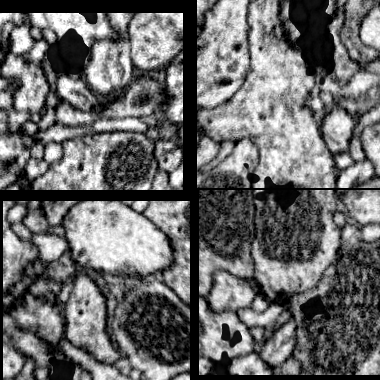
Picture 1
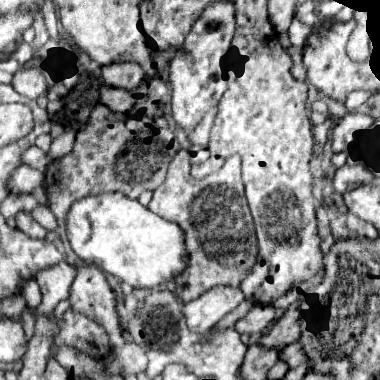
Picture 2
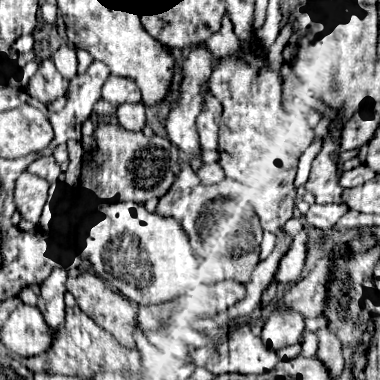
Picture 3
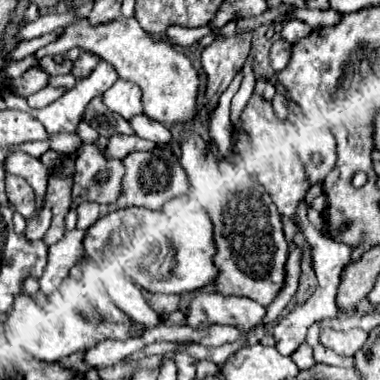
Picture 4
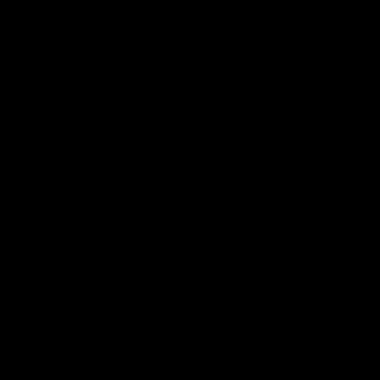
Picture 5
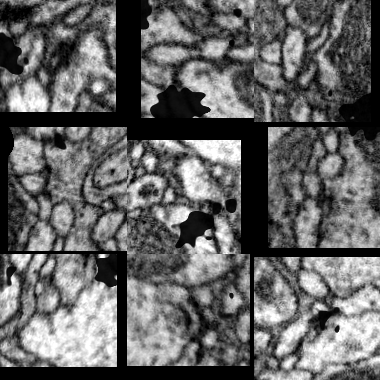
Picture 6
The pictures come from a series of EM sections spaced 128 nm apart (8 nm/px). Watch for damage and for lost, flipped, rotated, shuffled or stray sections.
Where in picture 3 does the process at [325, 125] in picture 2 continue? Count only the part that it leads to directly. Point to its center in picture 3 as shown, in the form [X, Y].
[305, 164]

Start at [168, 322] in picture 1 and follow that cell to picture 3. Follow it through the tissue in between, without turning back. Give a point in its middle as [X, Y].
[243, 352]

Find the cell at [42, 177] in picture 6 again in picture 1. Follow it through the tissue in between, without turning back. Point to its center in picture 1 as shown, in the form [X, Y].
[52, 248]

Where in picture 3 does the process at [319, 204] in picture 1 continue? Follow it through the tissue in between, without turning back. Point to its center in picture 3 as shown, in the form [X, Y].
[264, 150]

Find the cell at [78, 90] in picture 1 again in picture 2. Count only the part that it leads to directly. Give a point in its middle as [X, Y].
[120, 101]

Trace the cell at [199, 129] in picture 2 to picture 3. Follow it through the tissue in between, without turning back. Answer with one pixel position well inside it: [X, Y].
[208, 124]

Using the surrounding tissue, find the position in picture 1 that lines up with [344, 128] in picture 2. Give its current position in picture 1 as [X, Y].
[349, 129]

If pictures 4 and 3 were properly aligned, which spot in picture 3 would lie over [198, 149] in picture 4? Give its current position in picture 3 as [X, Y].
[203, 151]

